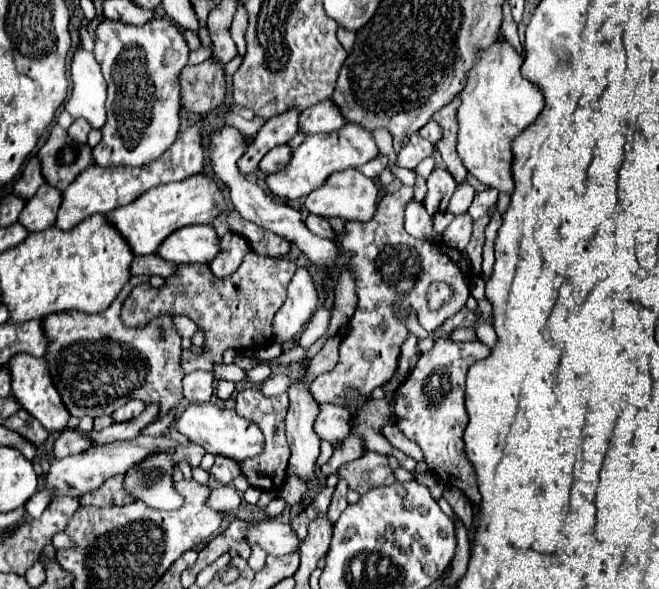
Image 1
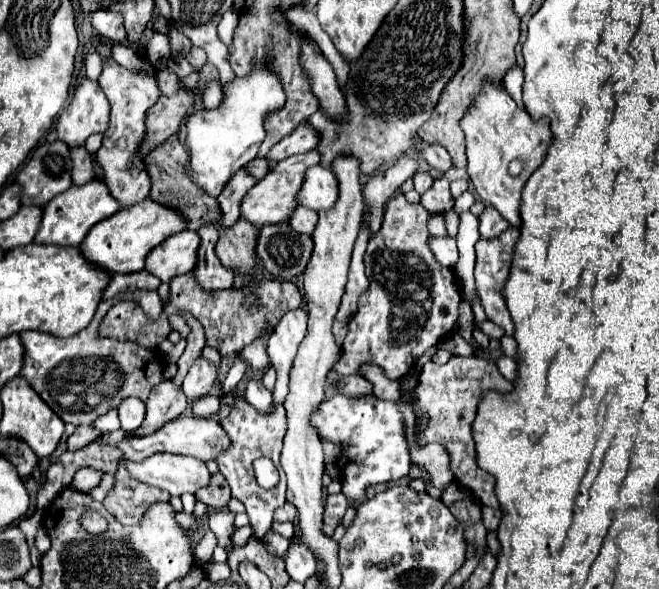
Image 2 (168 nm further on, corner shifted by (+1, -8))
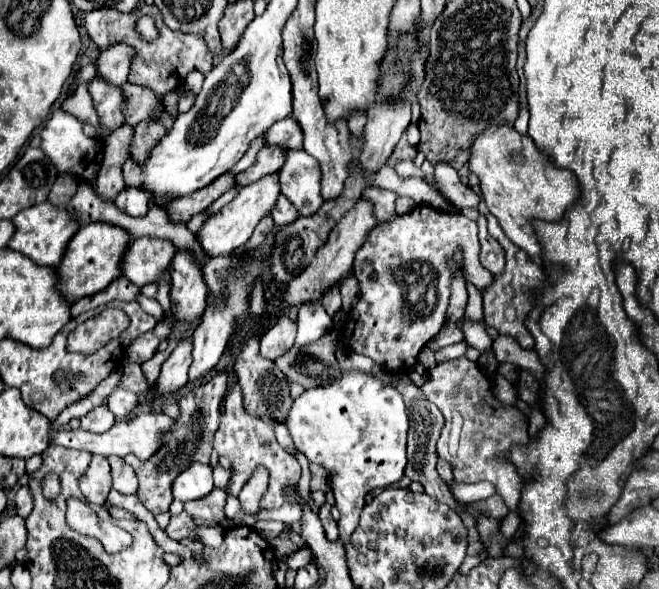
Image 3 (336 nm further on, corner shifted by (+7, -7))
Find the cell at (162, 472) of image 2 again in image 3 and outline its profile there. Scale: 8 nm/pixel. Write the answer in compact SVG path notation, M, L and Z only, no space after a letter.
M193 462L173 482L173 498L187 502L207 496L213 490L211 468L201 462Z

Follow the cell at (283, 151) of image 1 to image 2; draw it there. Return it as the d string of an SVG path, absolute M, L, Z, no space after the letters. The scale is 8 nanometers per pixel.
M255 157L255 159L249 161L247 165L243 165L243 169L245 169L249 175L253 175L255 179L263 179L263 177L267 175L267 159Z

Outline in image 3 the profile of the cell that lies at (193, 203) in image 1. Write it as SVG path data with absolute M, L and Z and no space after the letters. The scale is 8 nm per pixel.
M91 222L87 226L81 226L77 230L77 236L73 236L71 246L65 250L65 260L57 268L59 274L59 290L69 298L77 300L81 296L97 294L99 290L107 288L109 282L121 276L121 262L125 256L125 250L131 242L129 232L123 228L109 224L109 222Z

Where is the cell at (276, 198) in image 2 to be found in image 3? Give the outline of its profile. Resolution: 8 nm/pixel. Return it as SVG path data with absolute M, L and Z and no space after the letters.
M273 172L273 174L267 174L263 176L261 180L249 184L249 186L243 186L239 190L239 194L227 204L223 206L217 214L213 214L199 230L197 238L201 240L201 246L211 254L211 256L221 256L221 254L229 254L233 248L245 244L251 234L253 234L253 228L259 224L261 218L269 216L279 194L281 194L281 184L279 184L279 172Z

